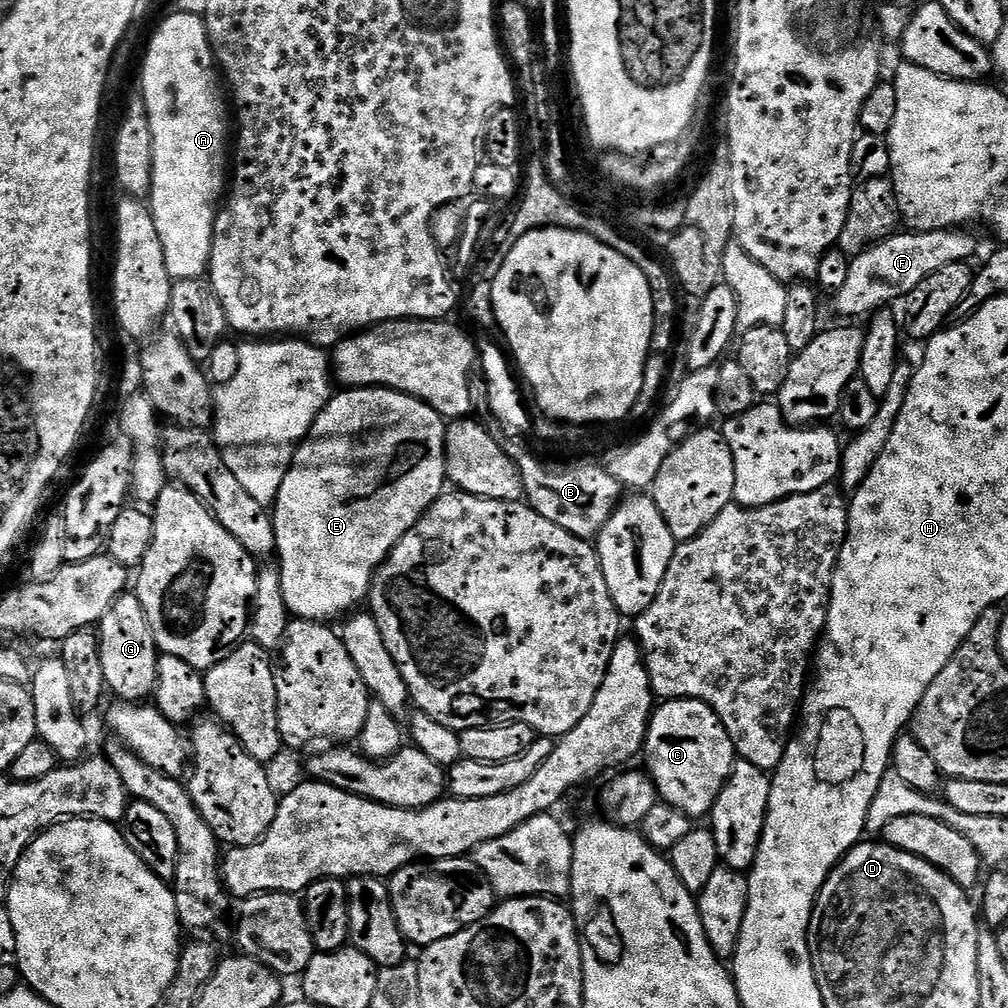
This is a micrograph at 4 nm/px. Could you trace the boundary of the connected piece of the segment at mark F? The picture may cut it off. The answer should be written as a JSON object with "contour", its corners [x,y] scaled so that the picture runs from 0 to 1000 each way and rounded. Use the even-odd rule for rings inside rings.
{"contour":[[[955,225],[922,230],[890,229],[874,242],[868,242],[855,252],[844,255],[843,273],[835,283],[835,288],[827,292],[829,310],[833,313],[864,314],[866,310],[884,303],[884,298],[896,299],[903,288],[907,288],[907,284],[919,280],[919,276],[935,268],[935,264],[963,259],[967,250],[968,238]]]}

